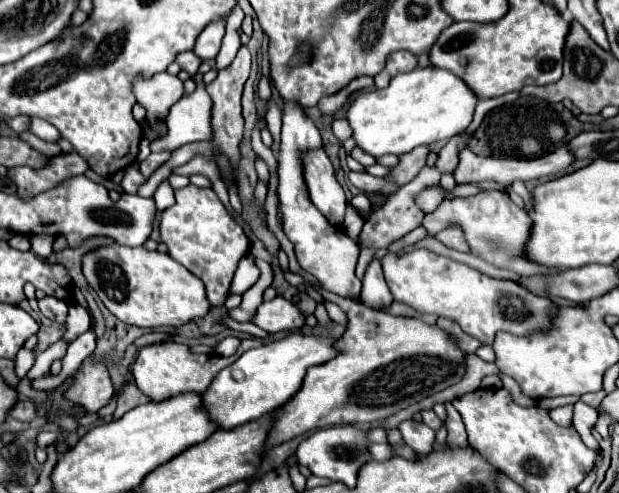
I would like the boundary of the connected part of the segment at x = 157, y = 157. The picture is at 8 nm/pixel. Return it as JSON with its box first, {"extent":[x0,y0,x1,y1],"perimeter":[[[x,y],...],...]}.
{"extent":[139,151,172,178],"perimeter":[[[170,151],[151,152],[144,161],[140,162],[139,169],[141,173],[144,177],[149,178],[157,168],[170,159],[171,155],[172,152]]]}

